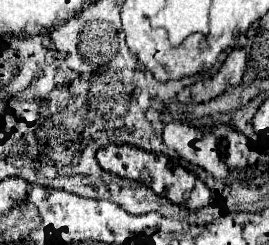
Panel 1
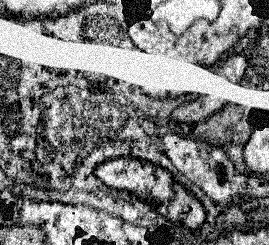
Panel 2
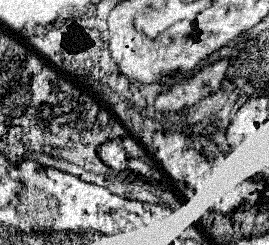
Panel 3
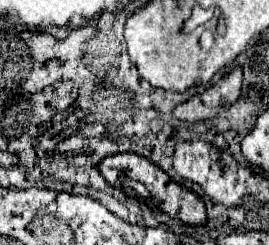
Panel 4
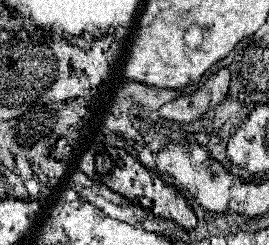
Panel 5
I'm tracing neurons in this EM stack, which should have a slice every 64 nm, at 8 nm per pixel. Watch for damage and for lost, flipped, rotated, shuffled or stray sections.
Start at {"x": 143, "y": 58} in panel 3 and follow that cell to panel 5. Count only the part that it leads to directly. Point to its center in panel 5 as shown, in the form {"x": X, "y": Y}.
{"x": 228, "y": 7}

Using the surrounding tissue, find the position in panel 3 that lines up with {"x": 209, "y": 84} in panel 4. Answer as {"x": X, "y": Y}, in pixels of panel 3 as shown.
{"x": 189, "y": 77}

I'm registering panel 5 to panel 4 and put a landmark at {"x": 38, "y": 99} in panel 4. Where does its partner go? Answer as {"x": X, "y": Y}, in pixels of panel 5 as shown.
{"x": 60, "y": 108}

